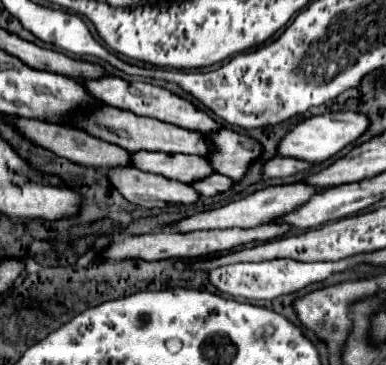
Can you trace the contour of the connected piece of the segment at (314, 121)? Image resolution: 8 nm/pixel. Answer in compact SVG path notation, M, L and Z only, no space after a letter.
M325 112L319 116L311 116L301 120L295 128L291 128L281 142L277 144L277 154L279 156L291 156L291 158L299 158L305 162L325 162L329 160L333 154L337 154L343 146L347 146L349 142L357 140L369 126L369 120L365 114L359 112Z

